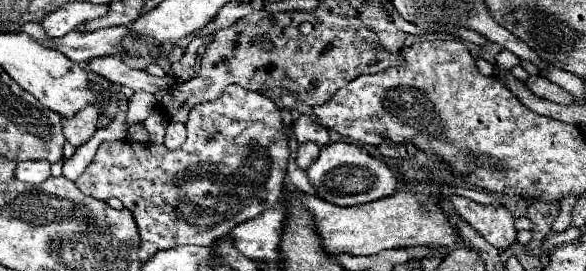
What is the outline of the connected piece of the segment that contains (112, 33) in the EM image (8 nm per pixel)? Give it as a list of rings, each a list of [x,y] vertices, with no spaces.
[[[27,23],[27,25],[23,25],[23,31],[27,31],[35,41],[43,43],[45,47],[57,49],[65,57],[69,57],[71,61],[77,61],[77,63],[91,61],[93,57],[119,53],[117,43],[125,35],[125,27],[107,27],[107,29],[99,29],[93,33],[71,31],[65,37],[49,39],[39,23]]]

